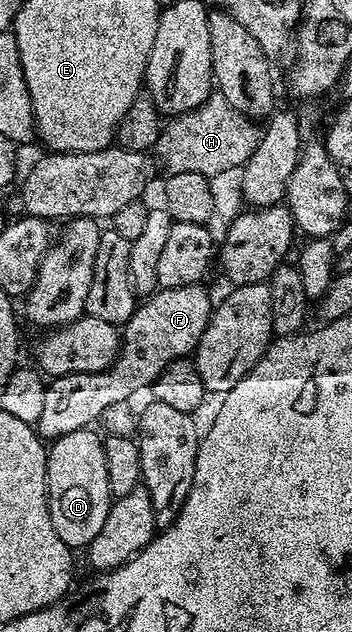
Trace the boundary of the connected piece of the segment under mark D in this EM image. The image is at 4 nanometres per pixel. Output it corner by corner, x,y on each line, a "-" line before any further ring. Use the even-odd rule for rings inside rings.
93,428
68,431
49,442
46,454
46,498
50,500
52,527
74,551
90,546
100,535
112,504
106,442
94,432

